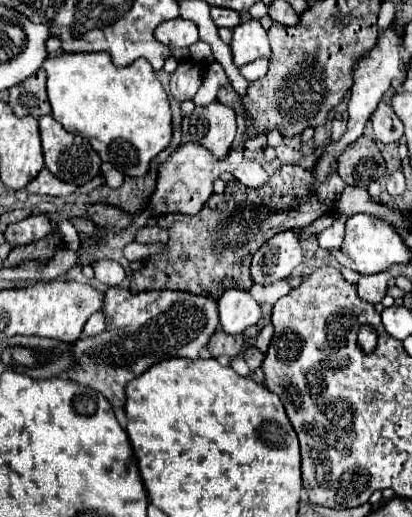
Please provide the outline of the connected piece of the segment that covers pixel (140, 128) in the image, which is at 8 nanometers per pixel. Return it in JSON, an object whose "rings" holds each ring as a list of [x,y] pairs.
{"rings":[[[60,54],[50,58],[42,66],[48,72],[48,100],[52,104],[52,116],[72,134],[92,138],[92,148],[104,162],[110,162],[126,176],[146,176],[152,158],[156,158],[172,140],[172,110],[168,94],[156,78],[148,60],[138,58],[126,68],[118,68],[110,54]]]}

